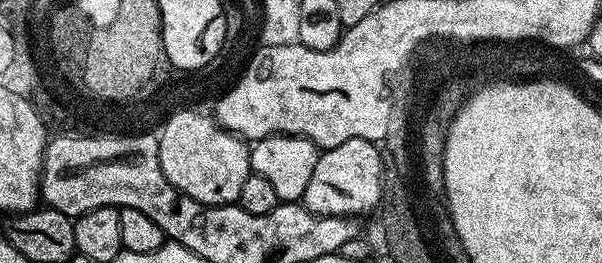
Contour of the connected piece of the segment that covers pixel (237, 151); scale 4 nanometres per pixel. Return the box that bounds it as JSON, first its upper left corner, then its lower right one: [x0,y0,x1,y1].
[157,113,251,206]

